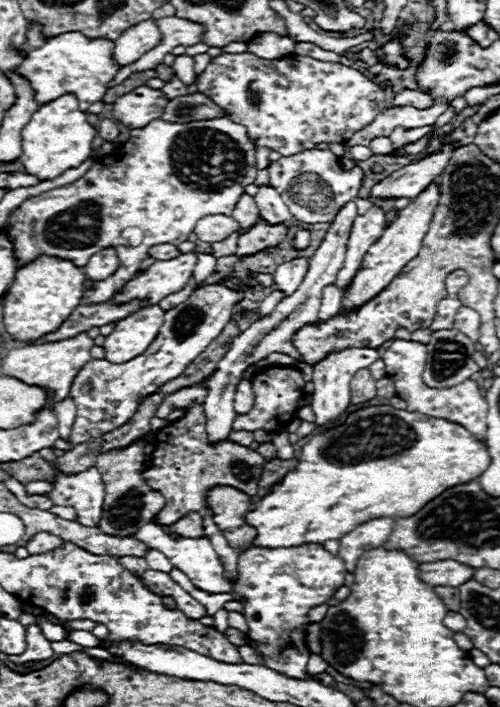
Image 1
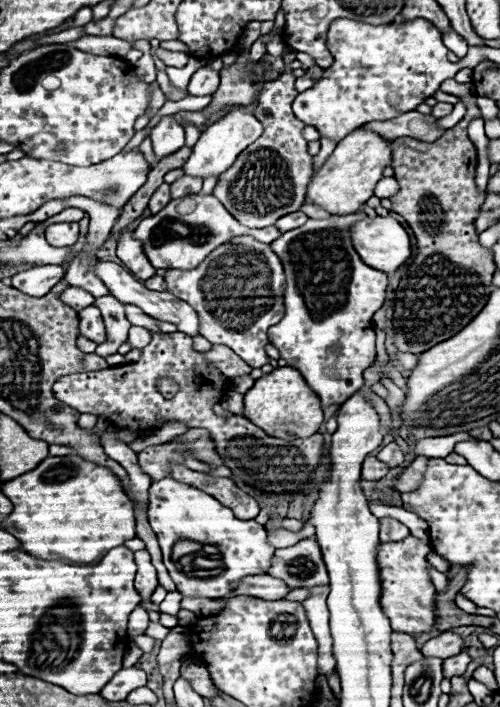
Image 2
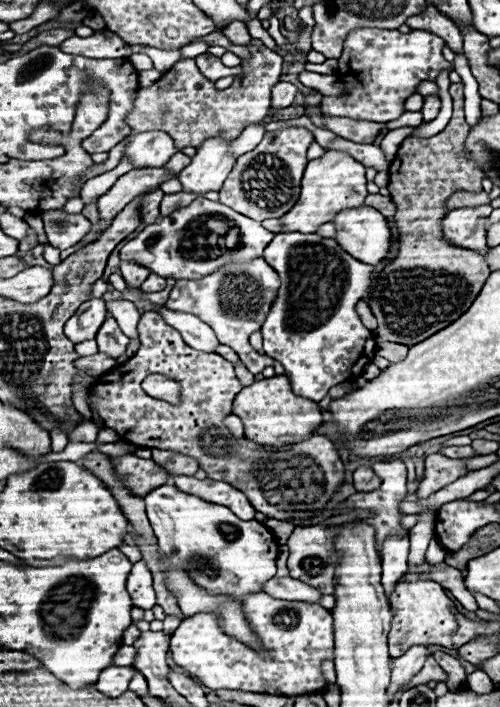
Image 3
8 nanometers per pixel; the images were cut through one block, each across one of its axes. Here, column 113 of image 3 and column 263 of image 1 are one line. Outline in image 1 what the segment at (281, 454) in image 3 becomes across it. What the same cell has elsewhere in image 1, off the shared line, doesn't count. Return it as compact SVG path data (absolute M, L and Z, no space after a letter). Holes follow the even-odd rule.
M272 366L264 368L252 378L252 388L254 388L254 408L248 414L236 416L232 428L234 430L278 430L280 426L286 426L296 412L296 402L304 398L304 378L296 368L288 366Z

